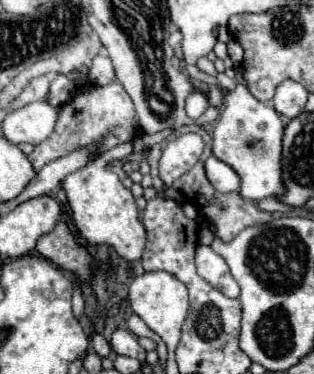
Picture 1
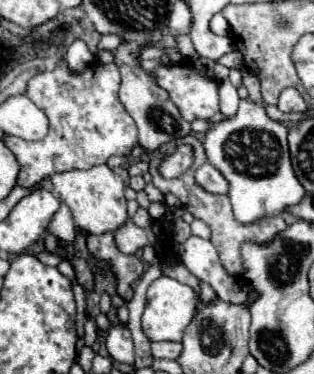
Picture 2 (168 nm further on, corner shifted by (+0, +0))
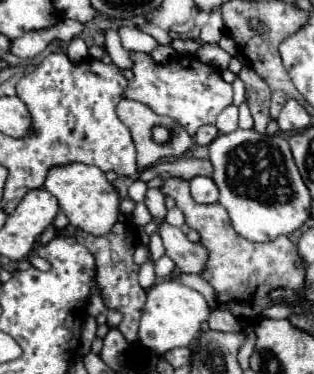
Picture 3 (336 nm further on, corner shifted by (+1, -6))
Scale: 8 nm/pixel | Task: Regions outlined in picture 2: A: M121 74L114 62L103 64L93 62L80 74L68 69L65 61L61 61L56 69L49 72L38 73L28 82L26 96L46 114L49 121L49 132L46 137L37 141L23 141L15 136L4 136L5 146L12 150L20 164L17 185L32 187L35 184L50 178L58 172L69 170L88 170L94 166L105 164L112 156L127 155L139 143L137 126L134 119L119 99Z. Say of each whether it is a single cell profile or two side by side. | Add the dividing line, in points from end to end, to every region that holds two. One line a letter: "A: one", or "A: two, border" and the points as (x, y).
A: one

